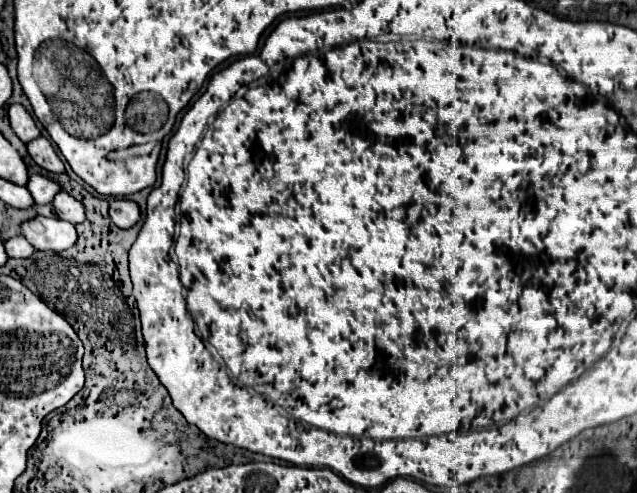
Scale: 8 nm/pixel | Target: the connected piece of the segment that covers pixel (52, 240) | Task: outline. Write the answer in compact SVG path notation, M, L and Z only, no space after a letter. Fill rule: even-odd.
M35 217L21 225L25 239L39 251L65 251L75 245L77 231L75 225L59 217Z

